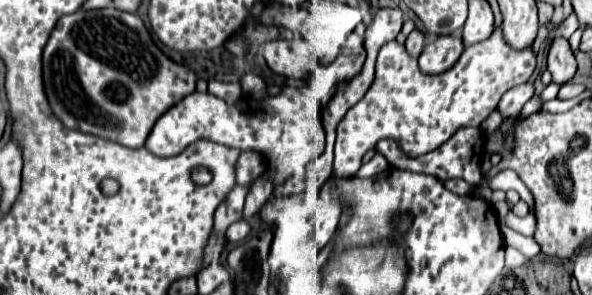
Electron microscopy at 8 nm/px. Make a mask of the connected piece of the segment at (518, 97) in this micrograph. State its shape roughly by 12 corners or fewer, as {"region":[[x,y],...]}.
{"region":[[530,82],[508,90],[498,110],[504,118],[518,116],[534,96]]}

